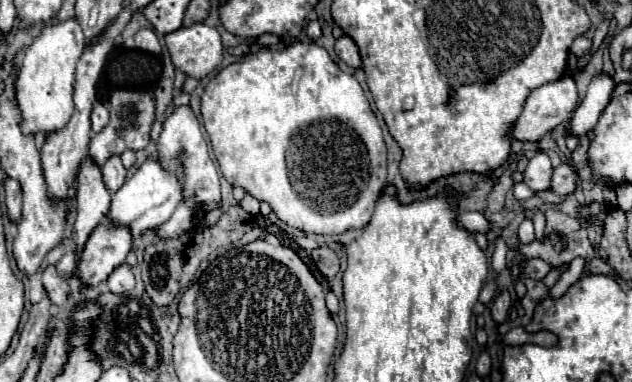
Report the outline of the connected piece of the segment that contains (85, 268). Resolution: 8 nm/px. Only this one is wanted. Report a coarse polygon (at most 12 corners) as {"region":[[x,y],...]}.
{"region":[[99,225],[71,277],[85,289],[107,281],[131,247],[127,227]]}

